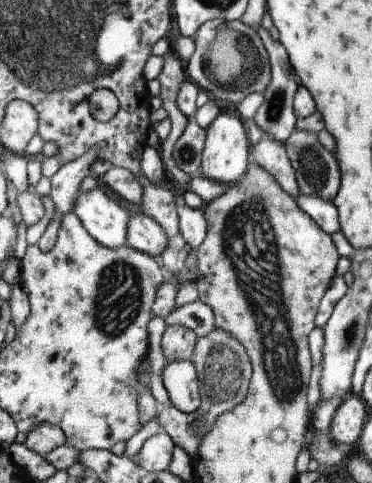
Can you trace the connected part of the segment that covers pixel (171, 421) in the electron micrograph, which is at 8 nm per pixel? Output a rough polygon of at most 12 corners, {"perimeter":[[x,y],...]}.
{"perimeter":[[215,328],[193,352],[203,406],[165,406],[159,426],[191,458],[215,420],[247,396],[245,346]]}

